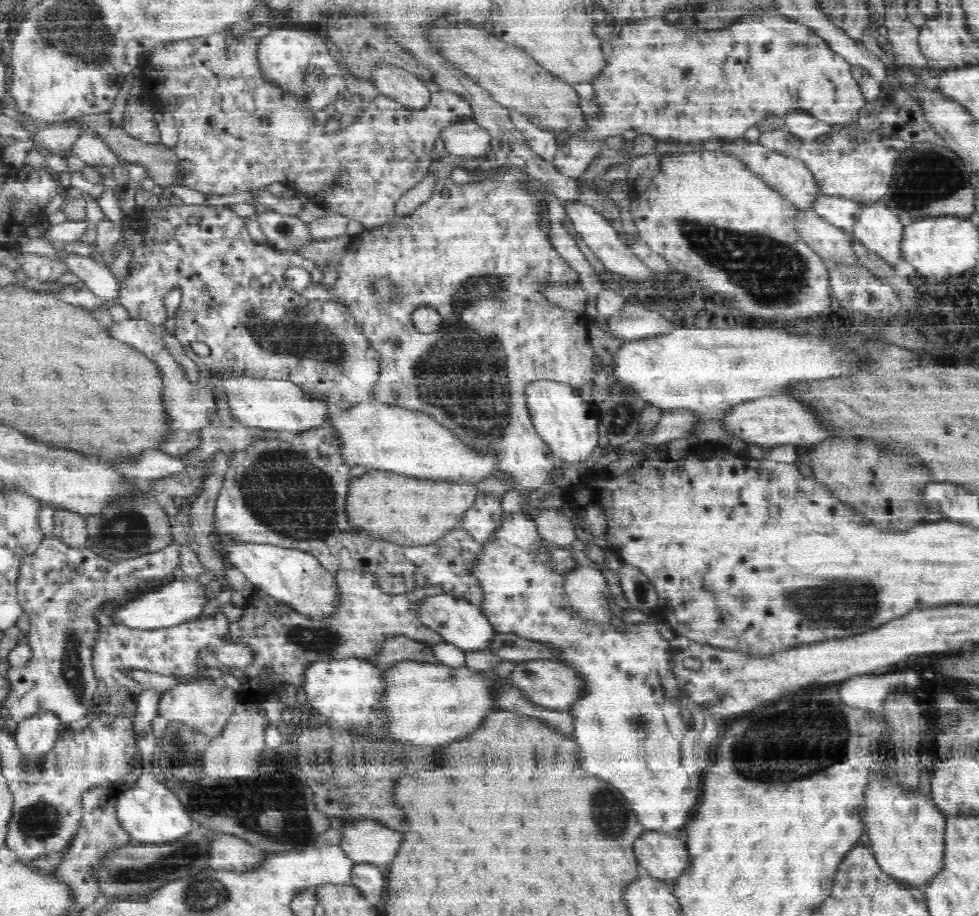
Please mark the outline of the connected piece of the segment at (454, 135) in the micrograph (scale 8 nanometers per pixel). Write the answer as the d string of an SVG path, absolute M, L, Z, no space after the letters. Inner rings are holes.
M473 118L453 121L442 130L447 154L457 157L486 159L492 140L490 132L477 124Z

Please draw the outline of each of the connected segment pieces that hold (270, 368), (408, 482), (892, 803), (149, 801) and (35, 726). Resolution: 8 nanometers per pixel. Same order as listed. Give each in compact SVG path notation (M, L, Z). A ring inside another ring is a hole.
M205 201L200 204L182 204L175 206L161 206L157 205L154 210L146 213L137 213L134 209L133 213L123 216L123 228L127 228L127 222L134 220L138 224L138 236L136 237L137 245L130 254L130 263L128 265L128 274L123 279L123 282L119 284L119 295L117 296L118 304L121 304L129 312L129 316L132 318L140 318L142 320L149 321L154 325L162 325L166 317L166 309L164 308L164 298L168 296L168 292L172 292L174 288L181 292L181 304L177 308L176 320L177 320L177 331L175 336L179 342L185 347L186 355L196 363L197 366L203 369L211 369L223 373L224 377L227 378L238 378L238 377L254 377L254 378L280 378L290 379L292 382L303 384L306 387L306 391L318 391L316 395L320 397L326 397L330 403L337 401L347 401L352 404L366 402L373 400L371 397L371 391L374 387L374 382L378 380L380 372L381 358L379 353L371 347L367 342L367 339L363 337L361 331L358 329L351 311L348 306L344 306L340 303L334 304L332 300L322 300L320 298L308 300L304 298L302 294L298 294L290 287L287 287L284 283L284 273L287 268L304 268L310 278L312 284L320 284L323 280L323 272L318 269L311 260L303 257L302 254L298 253L283 253L280 250L270 248L267 243L258 244L252 240L252 236L248 233L246 222L244 217L238 216L236 212L232 211L228 206L218 206L217 204L209 204ZM197 213L202 216L202 220L198 224L189 224L188 218ZM194 342L201 342L208 345L210 348L210 354L208 356L198 356L192 348Z
M390 470L371 471L354 478L349 488L348 511L352 523L365 527L371 534L392 539L393 542L406 543L410 546L434 542L442 538L450 529L454 529L465 512L473 505L478 495L476 483L457 483L446 479L412 478Z
M890 780L884 784L870 784L868 786L868 798L866 798L866 806L862 820L865 822L866 832L870 839L869 848L874 853L876 862L880 870L892 881L896 881L898 885L906 887L906 889L925 890L931 882L936 880L937 876L944 868L944 826L946 826L946 818L942 818L942 814L938 814L938 810L934 810L934 804L928 804L928 798L924 798L919 792L906 794L906 792L898 788L898 783Z
M144 774L133 786L118 799L118 817L122 826L138 843L168 843L194 829L195 820L188 808L184 808L180 798L152 774Z
M40 710L17 724L13 734L22 752L36 764L40 754L44 754L54 744L62 729L63 720L53 710Z

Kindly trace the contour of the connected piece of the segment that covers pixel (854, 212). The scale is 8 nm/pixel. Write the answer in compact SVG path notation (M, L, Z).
M822 194L817 198L811 210L831 225L852 232L853 226L860 221L865 206L864 202L856 198Z

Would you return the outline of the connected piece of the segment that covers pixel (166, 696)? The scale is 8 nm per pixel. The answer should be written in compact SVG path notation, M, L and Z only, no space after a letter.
M195 675L185 678L178 678L174 686L170 686L166 691L162 691L158 700L158 715L168 720L181 720L187 724L190 729L198 734L204 734L210 738L210 742L217 740L229 724L230 717L234 714L237 700L237 693L232 689L223 686L217 686L211 678L202 678L195 680Z

